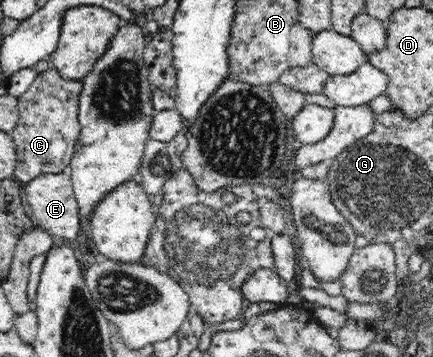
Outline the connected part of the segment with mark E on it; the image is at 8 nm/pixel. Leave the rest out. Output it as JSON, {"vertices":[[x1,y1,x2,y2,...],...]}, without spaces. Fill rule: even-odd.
{"vertices":[[64,173,44,174,26,183,22,193,33,212,33,222,42,226,51,236,75,240,79,232,79,205,73,192,71,177]]}

